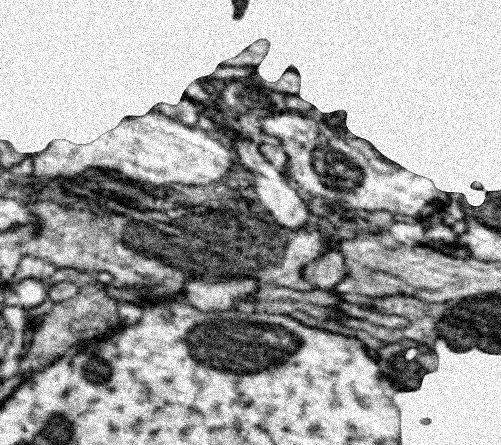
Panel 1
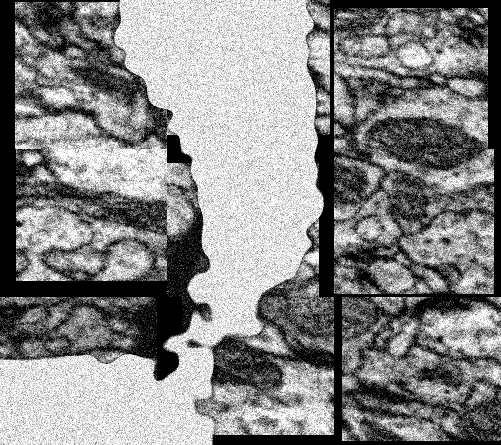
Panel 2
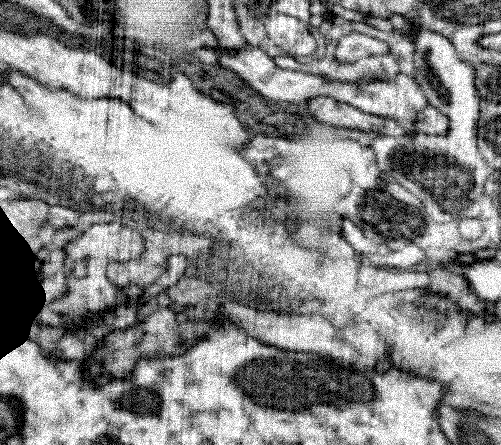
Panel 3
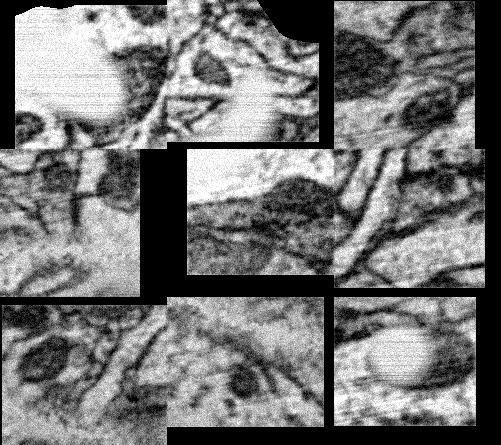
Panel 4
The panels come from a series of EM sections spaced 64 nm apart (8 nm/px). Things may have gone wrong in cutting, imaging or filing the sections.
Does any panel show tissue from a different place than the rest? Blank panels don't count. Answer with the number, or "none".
none

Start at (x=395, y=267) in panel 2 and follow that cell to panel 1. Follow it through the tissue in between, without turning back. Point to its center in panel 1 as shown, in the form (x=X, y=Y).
(x=439, y=235)

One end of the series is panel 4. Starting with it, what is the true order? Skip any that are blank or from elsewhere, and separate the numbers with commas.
4, 1, 3, 2

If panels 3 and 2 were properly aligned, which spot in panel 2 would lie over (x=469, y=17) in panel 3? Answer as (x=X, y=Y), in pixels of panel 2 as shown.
(x=342, y=22)

